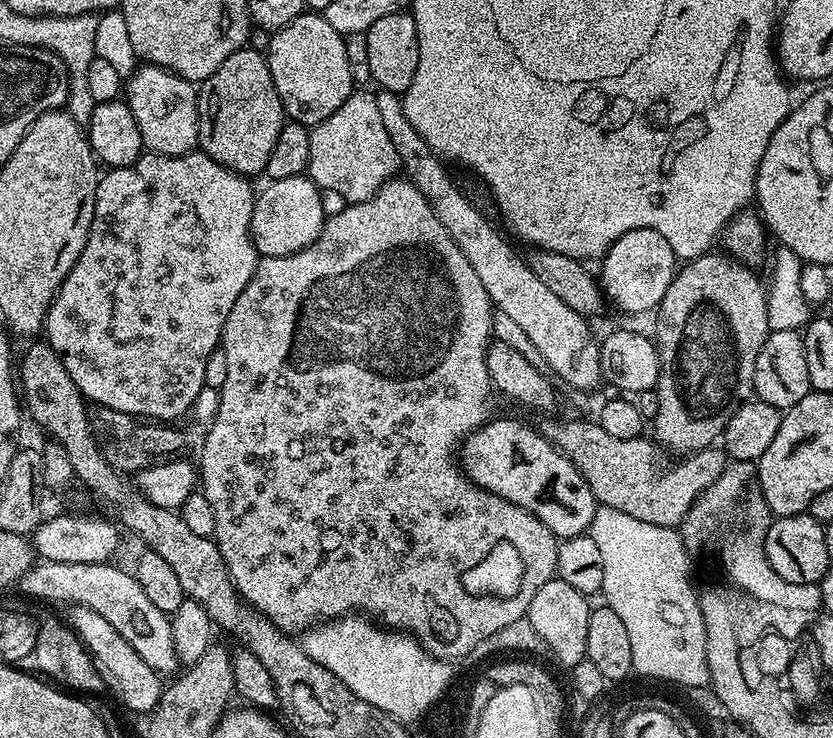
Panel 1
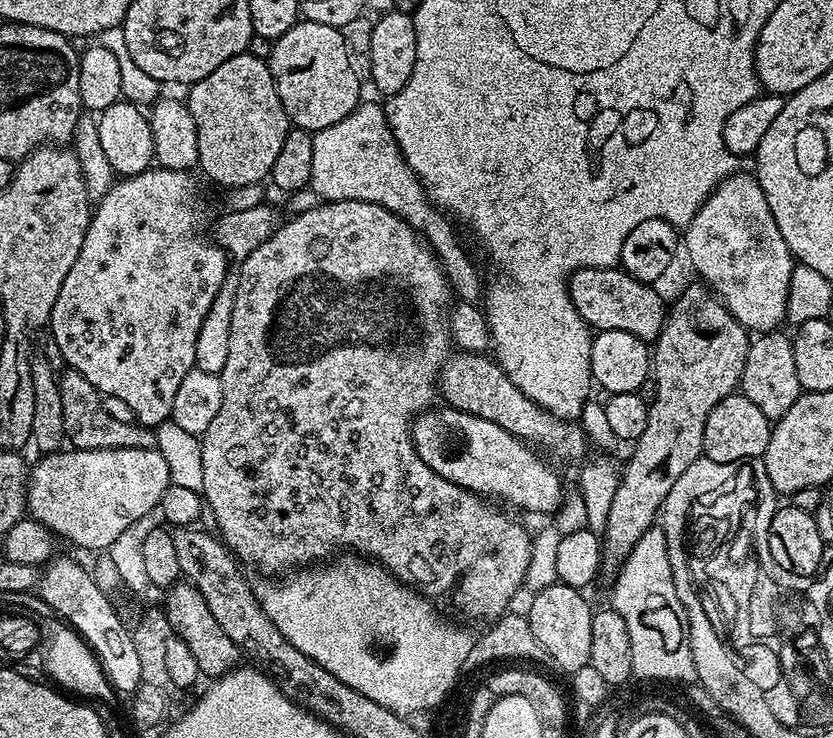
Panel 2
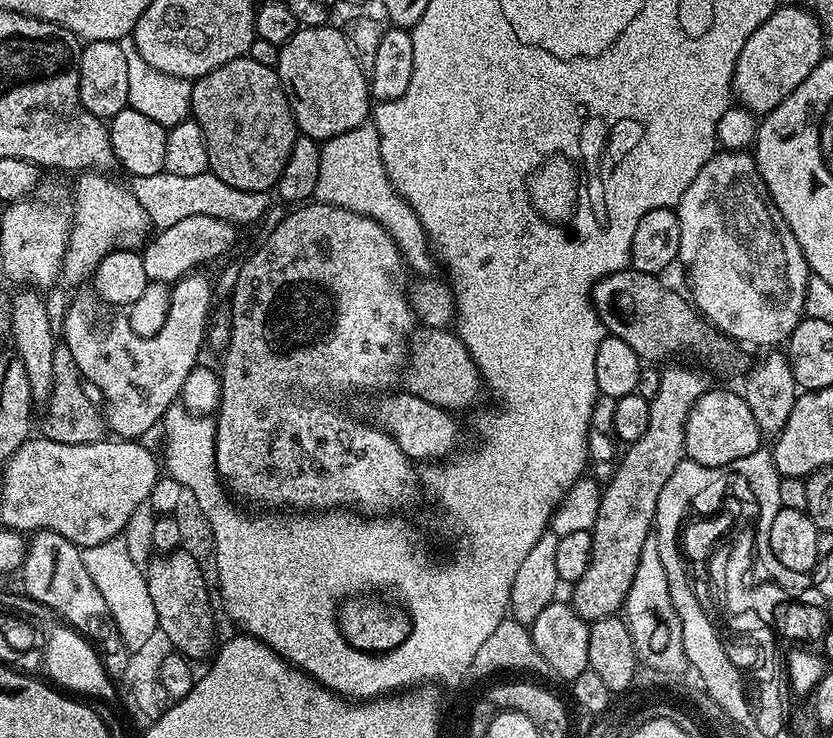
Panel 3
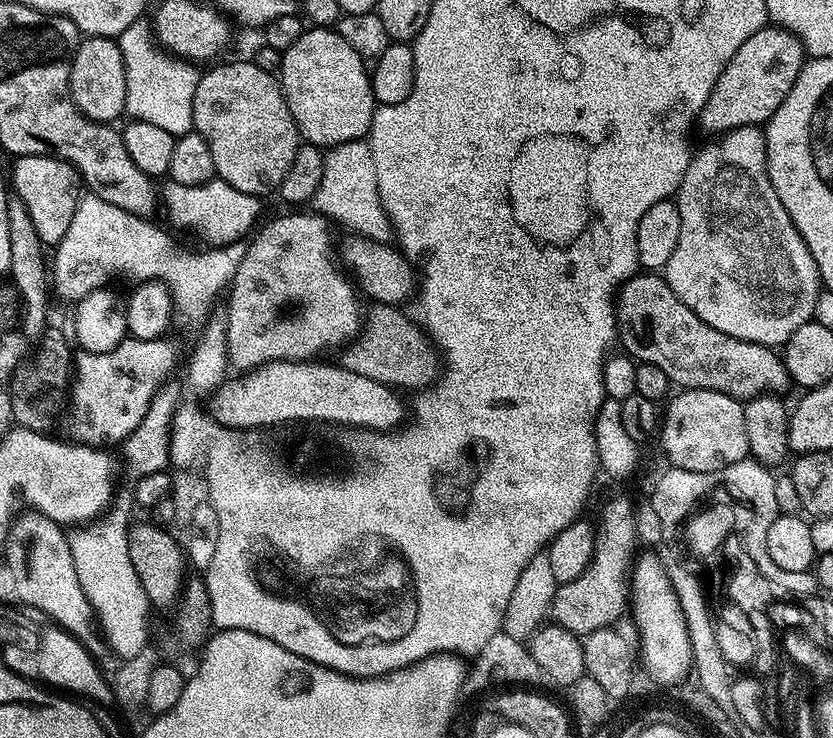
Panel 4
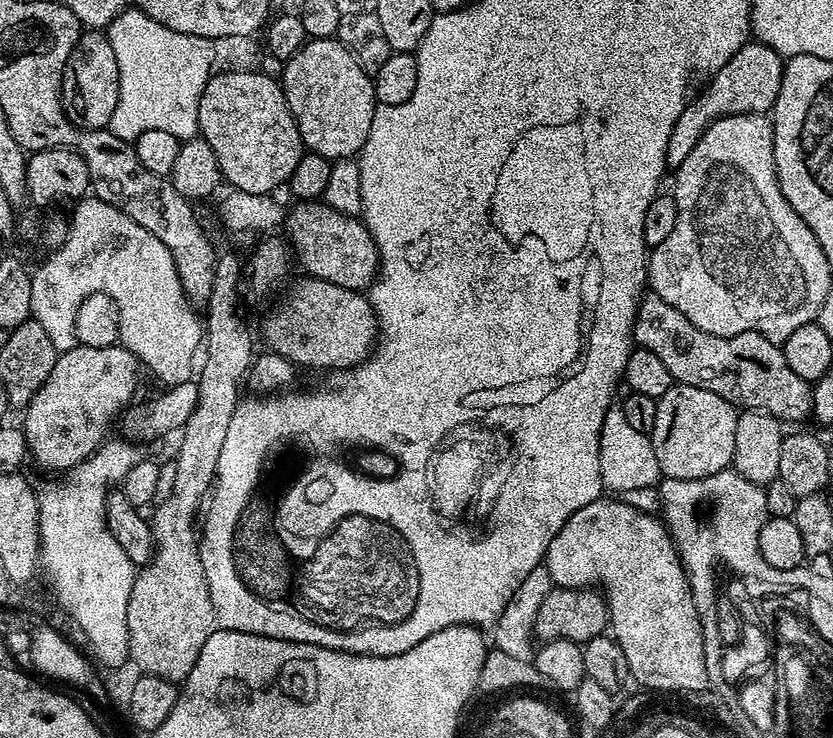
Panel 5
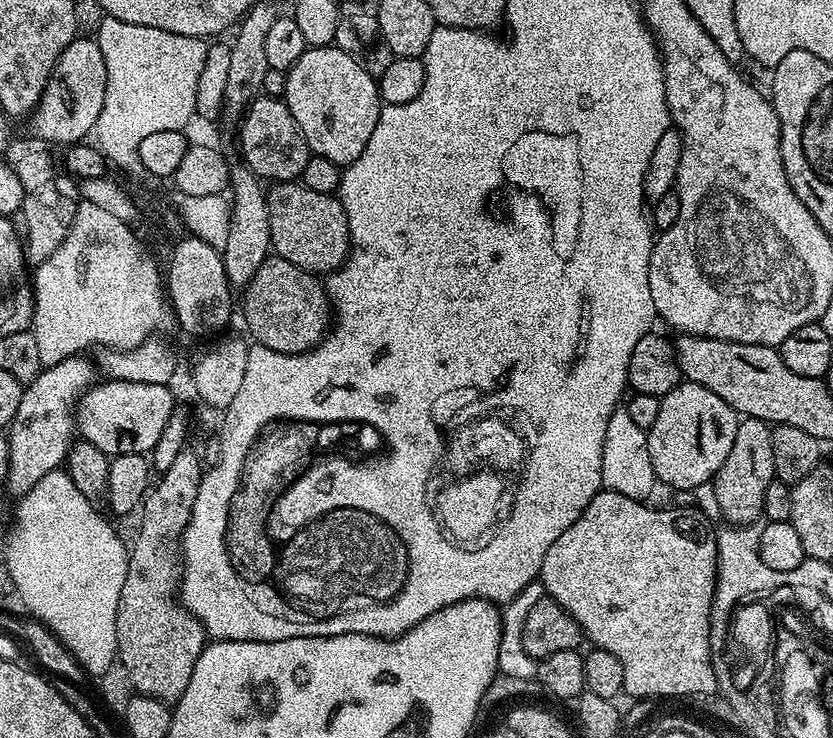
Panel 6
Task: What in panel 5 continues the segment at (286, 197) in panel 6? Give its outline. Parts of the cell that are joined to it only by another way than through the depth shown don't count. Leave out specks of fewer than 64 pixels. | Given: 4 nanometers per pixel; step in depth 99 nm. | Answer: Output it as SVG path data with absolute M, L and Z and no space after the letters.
M300 202L295 206L297 208L287 209L282 228L288 231L287 243L295 259L296 256L300 259L303 271L334 282L334 286L367 289L380 270L380 251L363 219L342 214L323 202Z

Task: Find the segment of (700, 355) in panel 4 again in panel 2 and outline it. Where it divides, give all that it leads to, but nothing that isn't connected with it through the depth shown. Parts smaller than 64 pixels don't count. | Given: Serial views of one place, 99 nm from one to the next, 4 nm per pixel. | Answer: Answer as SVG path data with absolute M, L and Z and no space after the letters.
M619 267L580 268L568 277L568 294L589 329L626 330L645 342L655 341L664 328L666 304L651 283L634 278Z

